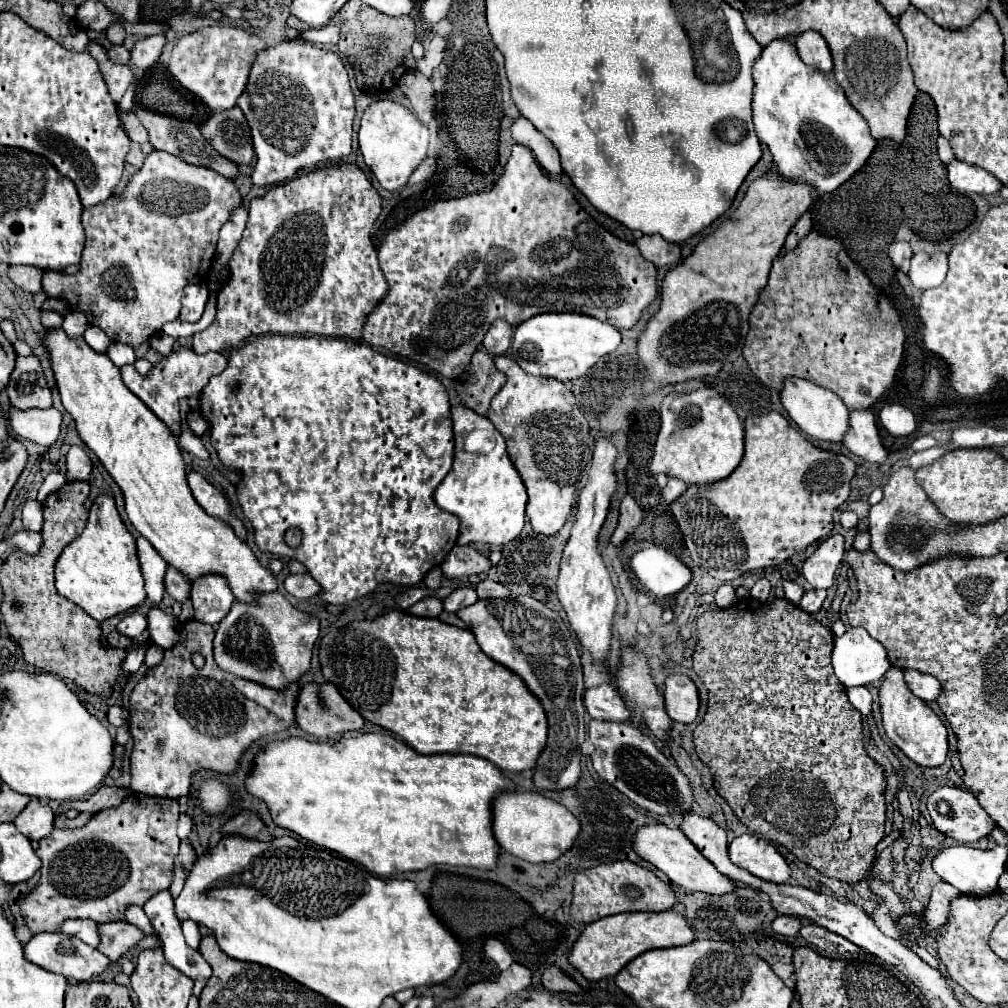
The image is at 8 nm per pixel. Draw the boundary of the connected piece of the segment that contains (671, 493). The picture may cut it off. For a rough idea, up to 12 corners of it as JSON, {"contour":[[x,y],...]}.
{"contour":[[669,479],[663,489],[665,503],[671,505],[685,493],[687,485],[679,479]]}

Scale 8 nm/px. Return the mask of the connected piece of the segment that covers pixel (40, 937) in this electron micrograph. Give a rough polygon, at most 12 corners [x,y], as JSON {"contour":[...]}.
{"contour":[[37,933],[25,957],[67,979],[89,981],[109,959],[63,933]]}

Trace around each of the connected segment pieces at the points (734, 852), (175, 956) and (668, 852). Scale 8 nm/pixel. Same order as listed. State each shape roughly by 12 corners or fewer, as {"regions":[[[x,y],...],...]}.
{"regions":[[[755,835],[729,843],[729,857],[751,875],[787,883],[783,855]],[[161,891],[145,903],[167,963],[203,991],[211,967],[185,943],[173,897]],[[667,825],[635,831],[633,851],[687,891],[733,891],[683,835]]]}

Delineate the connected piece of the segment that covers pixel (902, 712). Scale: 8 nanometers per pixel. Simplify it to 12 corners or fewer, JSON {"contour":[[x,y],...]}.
{"contour":[[891,667],[883,729],[919,767],[943,765],[947,729]]}

